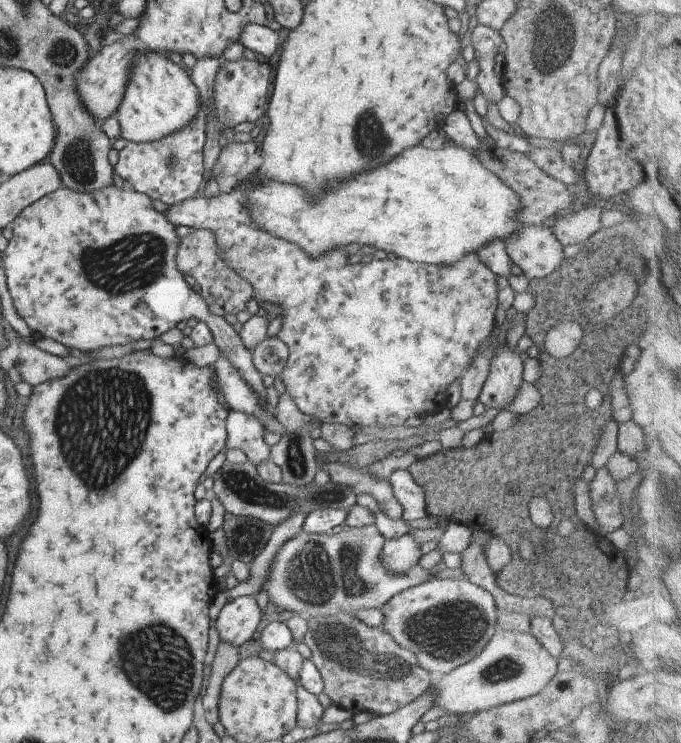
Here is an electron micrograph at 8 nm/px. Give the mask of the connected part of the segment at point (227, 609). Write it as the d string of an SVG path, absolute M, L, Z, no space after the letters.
M255 595L238 596L226 602L219 610L213 628L220 642L239 647L253 636L261 616Z

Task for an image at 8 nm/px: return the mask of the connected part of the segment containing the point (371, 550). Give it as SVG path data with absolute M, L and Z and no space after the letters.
M374 525L345 528L336 535L333 532L329 532L329 535L301 532L279 548L273 562L269 564L267 578L260 590L267 594L267 601L277 609L289 610L309 619L324 614L380 609L395 594L429 580L439 579L440 572L430 576L435 566L425 569L418 562L401 574L387 572L379 562L383 542L385 538Z

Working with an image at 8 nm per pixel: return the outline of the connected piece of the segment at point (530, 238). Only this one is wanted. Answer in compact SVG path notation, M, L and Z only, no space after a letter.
M522 224L517 234L507 238L505 253L529 281L552 275L563 262L562 245L547 226Z

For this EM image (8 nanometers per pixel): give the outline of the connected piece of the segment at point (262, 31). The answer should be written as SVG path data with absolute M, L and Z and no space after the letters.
M266 25L245 26L245 30L239 32L238 42L245 48L254 52L257 57L268 63L276 46L283 44L284 33L272 30Z

